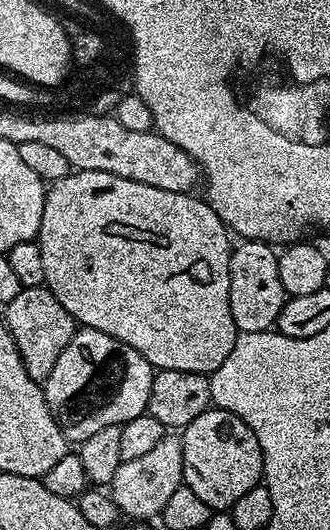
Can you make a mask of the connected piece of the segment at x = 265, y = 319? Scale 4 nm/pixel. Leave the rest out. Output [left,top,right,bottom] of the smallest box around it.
[229,239,286,333]

